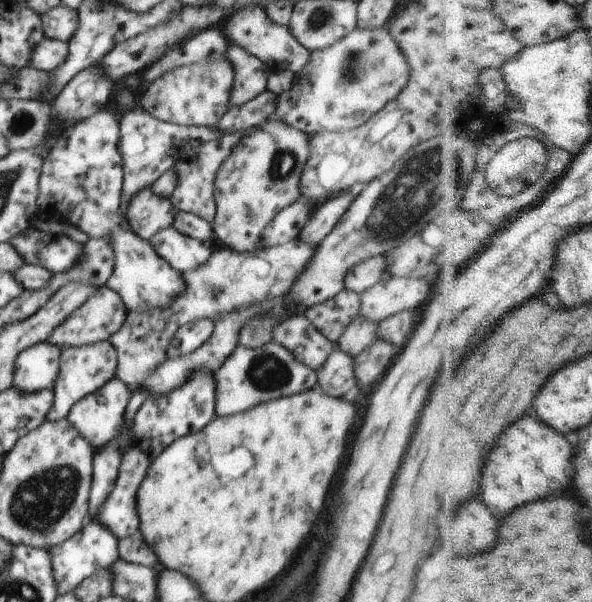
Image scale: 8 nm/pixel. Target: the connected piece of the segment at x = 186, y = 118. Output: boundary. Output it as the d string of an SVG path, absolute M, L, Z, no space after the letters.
M227 57L213 61L197 61L191 65L181 65L163 73L141 93L137 105L171 124L189 125L193 127L209 127L215 125L230 107L231 89L233 89L235 69Z

